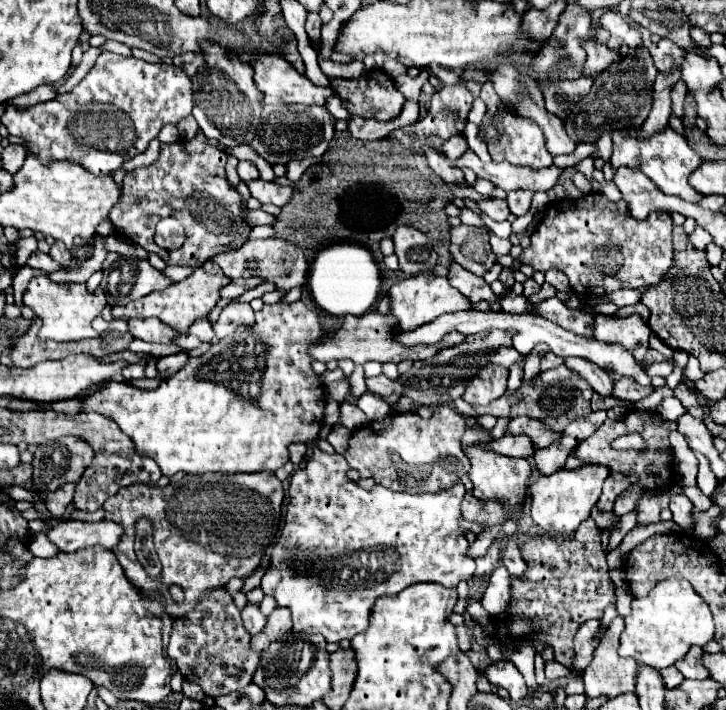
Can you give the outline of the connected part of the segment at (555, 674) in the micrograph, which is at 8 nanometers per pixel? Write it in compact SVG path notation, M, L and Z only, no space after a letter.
M550 660L546 662L546 678L548 680L556 680L556 678L562 678L562 676L568 676L570 670L566 670L562 664L558 664L556 660Z

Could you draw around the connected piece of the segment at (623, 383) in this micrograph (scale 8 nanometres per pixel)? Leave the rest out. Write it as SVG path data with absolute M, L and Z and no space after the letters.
M620 378L618 382L614 382L614 398L626 400L626 402L638 402L642 398L646 398L652 392L652 386L640 386L638 382L630 380L630 378Z

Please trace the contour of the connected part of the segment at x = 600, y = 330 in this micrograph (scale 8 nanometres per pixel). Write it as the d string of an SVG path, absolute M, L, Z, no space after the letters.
M598 316L594 322L594 338L606 344L620 344L626 348L638 362L646 360L650 328L640 320L640 316L630 316L624 320L608 320Z

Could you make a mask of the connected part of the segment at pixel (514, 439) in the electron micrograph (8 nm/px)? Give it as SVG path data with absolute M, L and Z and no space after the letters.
M510 434L502 436L500 440L494 440L494 442L476 442L474 446L486 448L486 450L498 452L502 456L510 456L510 458L528 458L534 452L528 436L510 436Z

